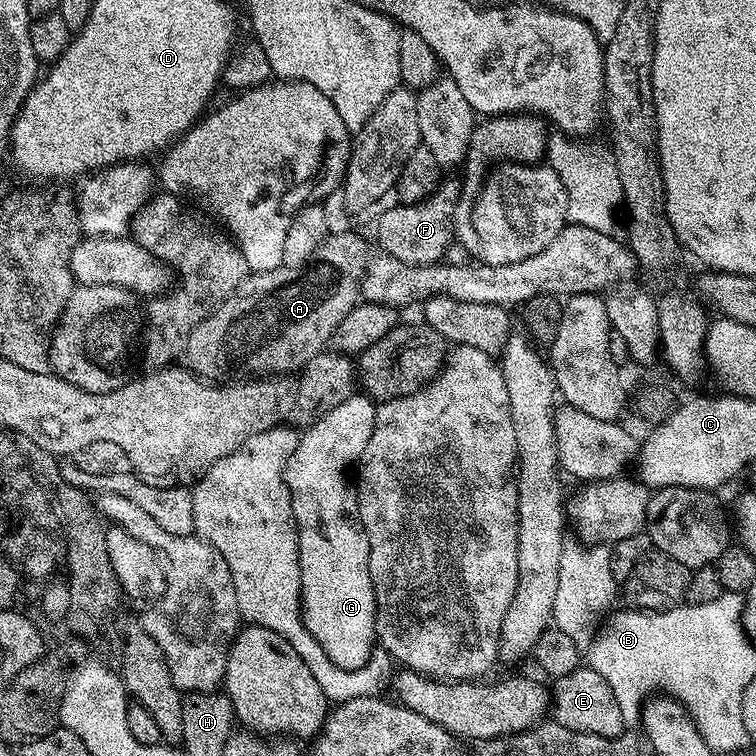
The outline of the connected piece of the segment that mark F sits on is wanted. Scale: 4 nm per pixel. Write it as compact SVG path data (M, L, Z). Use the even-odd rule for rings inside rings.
M459 179L448 180L437 187L432 195L425 200L420 200L416 204L397 203L396 208L388 208L376 220L376 240L381 244L383 255L392 256L398 262L413 266L423 266L426 264L438 264L445 259L448 247L454 244L454 210L455 204L459 200L461 181Z

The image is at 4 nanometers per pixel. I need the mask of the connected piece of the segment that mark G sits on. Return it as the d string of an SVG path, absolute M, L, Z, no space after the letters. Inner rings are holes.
M353 394L346 398L329 413L323 414L312 425L305 427L299 433L300 441L294 450L294 454L290 454L288 465L284 471L284 481L290 490L290 498L292 499L292 509L294 510L294 518L296 519L296 533L298 534L298 562L300 563L300 577L302 578L302 590L300 591L300 610L304 617L304 625L314 639L318 642L318 646L322 646L322 650L326 650L326 658L330 658L330 662L334 662L334 666L342 666L348 672L353 672L356 668L364 667L365 662L372 656L373 648L377 647L376 638L376 599L374 598L374 586L370 578L370 566L368 559L370 558L370 546L368 539L364 533L364 528L360 525L360 511L356 505L356 493L353 485L350 483L350 472L348 476L348 467L355 465L359 461L360 455L366 450L366 442L370 442L370 434L374 434L374 422L376 421L376 410L378 404L370 396L363 394Z

